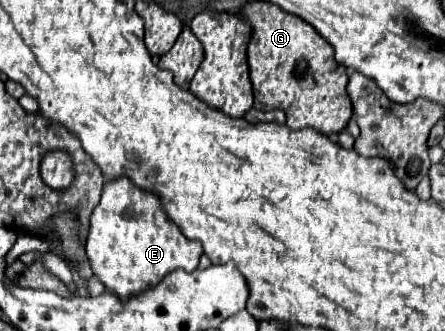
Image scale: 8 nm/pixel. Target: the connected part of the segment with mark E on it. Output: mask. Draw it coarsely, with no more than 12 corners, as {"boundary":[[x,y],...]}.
{"boundary":[[127,177],[105,183],[85,249],[123,301],[175,269],[187,239],[159,197]]}

